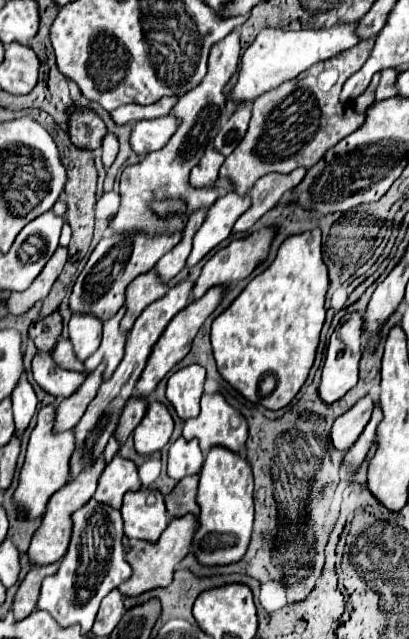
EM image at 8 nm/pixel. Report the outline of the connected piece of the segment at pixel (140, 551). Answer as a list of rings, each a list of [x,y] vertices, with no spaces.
[[[180,517],[180,519],[172,519],[170,525],[166,527],[166,531],[162,533],[162,537],[158,539],[158,545],[146,545],[144,541],[138,541],[128,553],[126,553],[126,561],[132,567],[132,575],[126,583],[122,583],[118,587],[118,591],[122,593],[122,597],[138,597],[146,591],[158,589],[158,587],[168,587],[174,575],[176,565],[188,555],[190,551],[190,541],[194,535],[194,521],[196,517]]]

